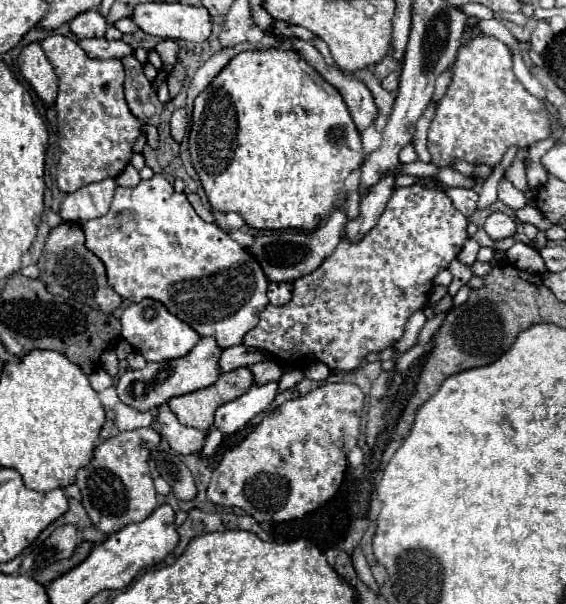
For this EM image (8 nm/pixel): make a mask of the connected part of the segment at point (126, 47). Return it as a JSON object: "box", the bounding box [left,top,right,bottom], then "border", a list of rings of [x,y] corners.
{"box":[78,38,134,60],"border":[[[84,38],[78,44],[88,52],[88,56],[106,60],[106,58],[124,58],[134,54],[134,48],[122,40],[106,40],[106,38]]]}

